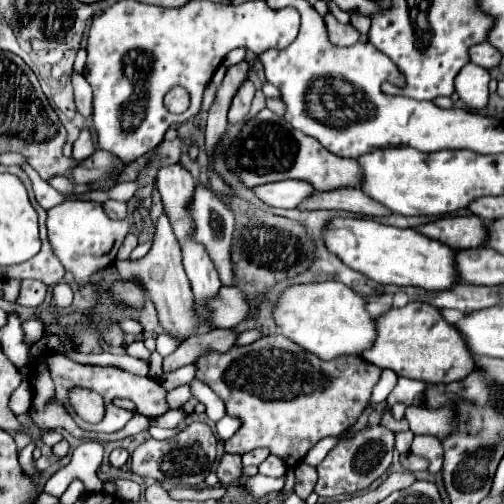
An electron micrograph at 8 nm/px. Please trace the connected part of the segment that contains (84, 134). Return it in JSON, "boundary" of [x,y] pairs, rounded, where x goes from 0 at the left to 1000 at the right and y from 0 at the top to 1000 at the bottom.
{"boundary":[[[163,254],[159,274],[147,282],[147,302],[143,302],[147,317],[151,317],[151,321],[171,317],[187,298],[190,298],[190,290],[187,290],[187,282],[183,282],[183,262],[179,262],[175,254]]]}

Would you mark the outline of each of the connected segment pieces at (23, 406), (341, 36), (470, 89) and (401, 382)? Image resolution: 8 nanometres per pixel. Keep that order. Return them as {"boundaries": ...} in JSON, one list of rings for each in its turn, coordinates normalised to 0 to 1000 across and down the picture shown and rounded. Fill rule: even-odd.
{"boundaries":[[[[44,758],[20,790],[20,806],[24,806],[28,821],[52,821],[60,794],[63,794],[63,782],[56,782],[56,758]]],[[[655,24],[643,32],[643,48],[651,60],[651,79],[663,91],[698,91],[714,79],[714,67],[698,48],[675,48]]],[[[933,123],[913,139],[905,151],[905,183],[913,187],[913,198],[925,202],[929,218],[952,222],[968,206],[968,163],[972,147],[956,131]]],[[[790,750],[790,762],[782,766],[782,774],[770,782],[770,806],[782,806],[786,798],[802,798],[806,806],[817,802],[817,790],[825,782],[839,780],[845,772],[843,758],[829,754],[813,754],[813,750]]]]}

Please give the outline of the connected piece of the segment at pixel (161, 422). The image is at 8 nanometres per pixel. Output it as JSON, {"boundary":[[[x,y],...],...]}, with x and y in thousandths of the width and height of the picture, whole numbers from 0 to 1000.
{"boundary":[[[333,813],[329,821],[306,829],[298,841],[302,841],[302,845],[317,845],[317,849],[345,849],[345,845],[361,833],[361,825],[365,825],[365,821],[361,821],[357,813]]]}

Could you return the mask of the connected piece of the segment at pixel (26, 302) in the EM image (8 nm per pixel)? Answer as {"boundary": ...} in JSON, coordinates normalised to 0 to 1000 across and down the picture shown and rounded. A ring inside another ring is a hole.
{"boundary":[[[48,556],[32,603],[52,607],[52,611],[79,607],[87,599],[87,591],[91,591],[91,579],[95,579],[95,567],[87,560],[79,560],[79,556]]]}

